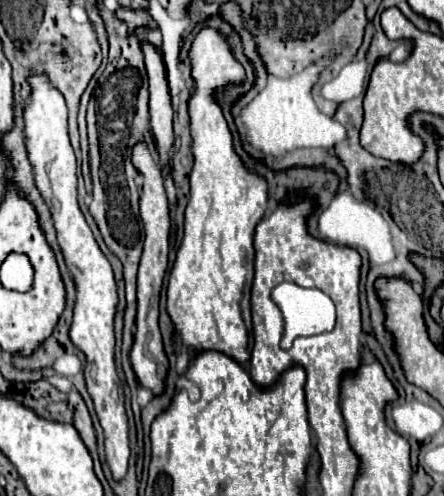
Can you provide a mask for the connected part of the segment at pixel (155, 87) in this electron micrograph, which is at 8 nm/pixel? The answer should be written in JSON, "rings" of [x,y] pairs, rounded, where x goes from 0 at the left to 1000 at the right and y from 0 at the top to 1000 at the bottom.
{"rings":[[[322,89],[327,105],[327,133],[336,153],[336,230],[340,230],[340,262],[354,290],[354,310],[363,331],[376,327],[376,306],[390,290],[390,214],[385,214],[385,190],[376,173],[372,153],[372,129],[367,117],[354,109],[354,101],[340,89]]]}

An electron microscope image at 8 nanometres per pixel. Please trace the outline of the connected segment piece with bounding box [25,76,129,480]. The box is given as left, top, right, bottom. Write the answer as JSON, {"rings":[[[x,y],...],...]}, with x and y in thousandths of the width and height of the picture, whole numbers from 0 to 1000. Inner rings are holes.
{"rings":[[[101,153],[65,157],[74,177],[70,206],[56,222],[56,270],[61,270],[61,306],[79,343],[79,371],[92,383],[101,407],[115,419],[119,448],[128,460],[128,484],[146,512],[151,540],[164,552],[173,573],[173,609],[155,681],[173,706],[191,714],[191,774],[209,802],[218,843],[236,871],[236,915],[241,935],[259,968],[273,968],[286,956],[291,931],[291,855],[277,819],[277,782],[259,746],[259,669],[255,637],[264,617],[264,577],[255,565],[255,544],[232,508],[223,504],[205,460],[196,456],[178,411],[173,411],[173,351],[169,351],[169,310],[151,274],[151,214],[142,194],[110,173]]]}

